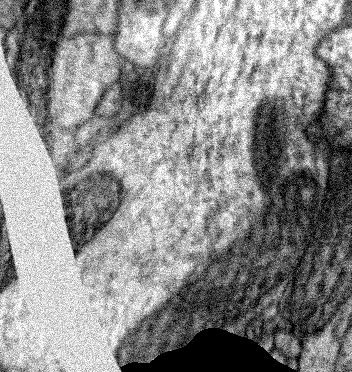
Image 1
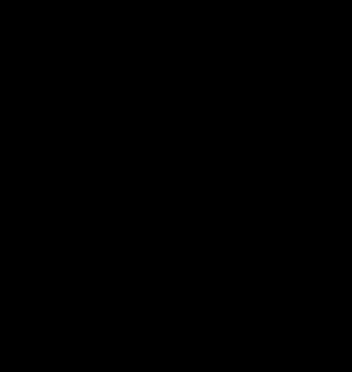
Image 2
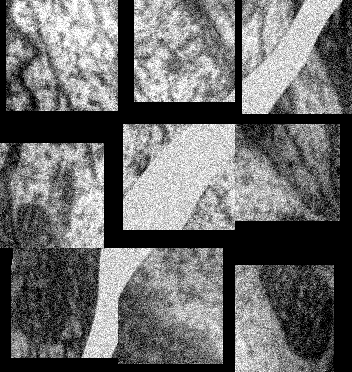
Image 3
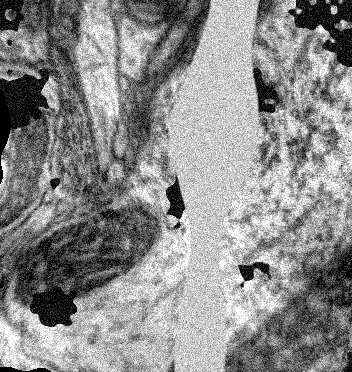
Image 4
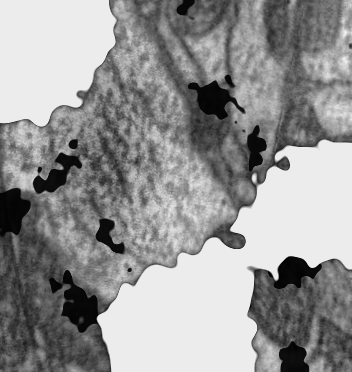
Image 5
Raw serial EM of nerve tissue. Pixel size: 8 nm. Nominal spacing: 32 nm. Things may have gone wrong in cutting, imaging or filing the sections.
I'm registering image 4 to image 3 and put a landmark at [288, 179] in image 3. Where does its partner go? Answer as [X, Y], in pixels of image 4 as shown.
[129, 172]

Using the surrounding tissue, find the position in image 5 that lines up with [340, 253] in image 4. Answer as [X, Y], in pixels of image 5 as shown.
[69, 261]

